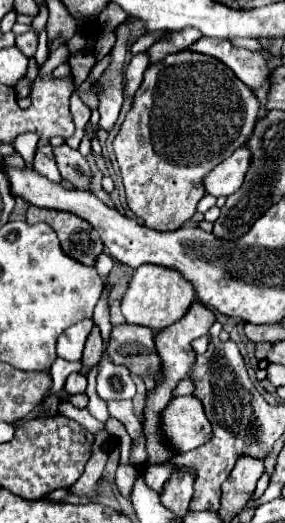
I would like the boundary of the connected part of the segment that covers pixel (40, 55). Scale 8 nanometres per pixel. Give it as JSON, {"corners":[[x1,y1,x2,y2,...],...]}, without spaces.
{"corners":[[44,26,39,34,39,46,37,46,37,52,35,52,35,60,37,60,39,68,47,62,47,58,49,58,49,48,47,48,47,26]]}

